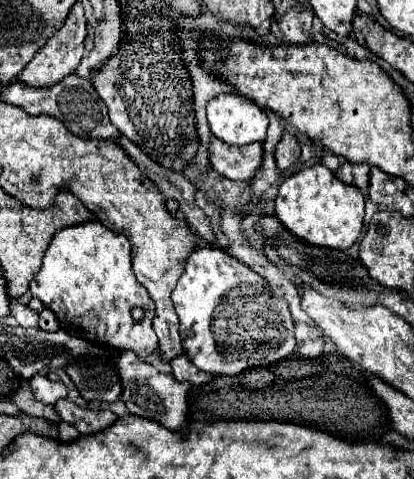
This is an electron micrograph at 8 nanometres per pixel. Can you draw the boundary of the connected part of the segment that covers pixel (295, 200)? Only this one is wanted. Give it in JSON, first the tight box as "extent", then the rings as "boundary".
{"extent":[275,163,365,251],"boundary":[[[315,163],[301,169],[299,173],[287,177],[275,199],[275,217],[283,223],[287,231],[303,239],[309,245],[329,247],[337,251],[347,251],[363,229],[365,197],[363,193],[347,183],[341,183],[325,165]]]}

